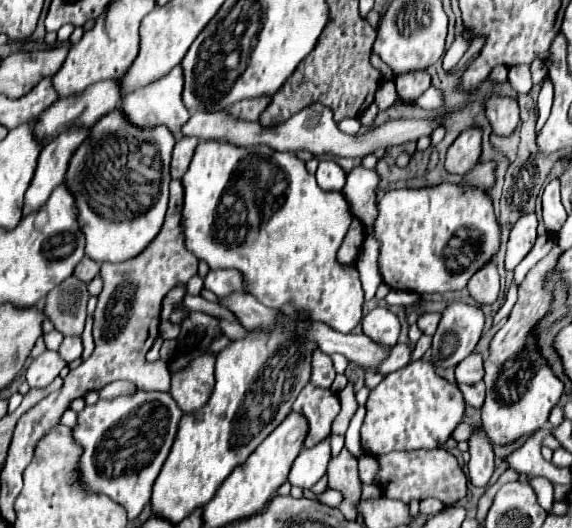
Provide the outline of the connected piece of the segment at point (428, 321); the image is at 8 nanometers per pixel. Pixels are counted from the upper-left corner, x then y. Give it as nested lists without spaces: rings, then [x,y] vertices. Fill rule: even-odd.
[[[424,314],[424,316],[420,316],[420,320],[418,320],[418,328],[424,332],[424,334],[428,334],[428,336],[432,336],[434,332],[436,332],[436,328],[438,328],[438,322],[440,322],[440,314]]]

